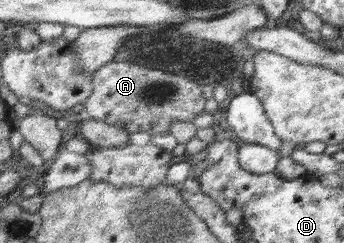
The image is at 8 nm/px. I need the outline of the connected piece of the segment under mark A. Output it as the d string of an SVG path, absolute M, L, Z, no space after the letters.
M111 61L93 73L93 80L95 90L83 104L81 117L106 122L129 134L148 132L159 135L169 132L175 123L193 121L204 112L206 98L202 96L202 88L182 76L148 70L140 64Z

